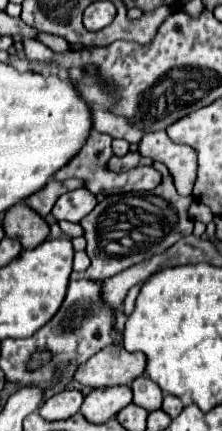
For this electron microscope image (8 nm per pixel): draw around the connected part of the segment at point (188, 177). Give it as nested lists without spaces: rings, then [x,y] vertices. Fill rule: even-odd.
[[[150,132],[140,140],[138,152],[142,156],[166,164],[174,179],[177,192],[184,196],[192,194],[192,184],[196,179],[196,164],[198,164],[198,154],[194,154],[192,146],[172,142],[166,132]]]

